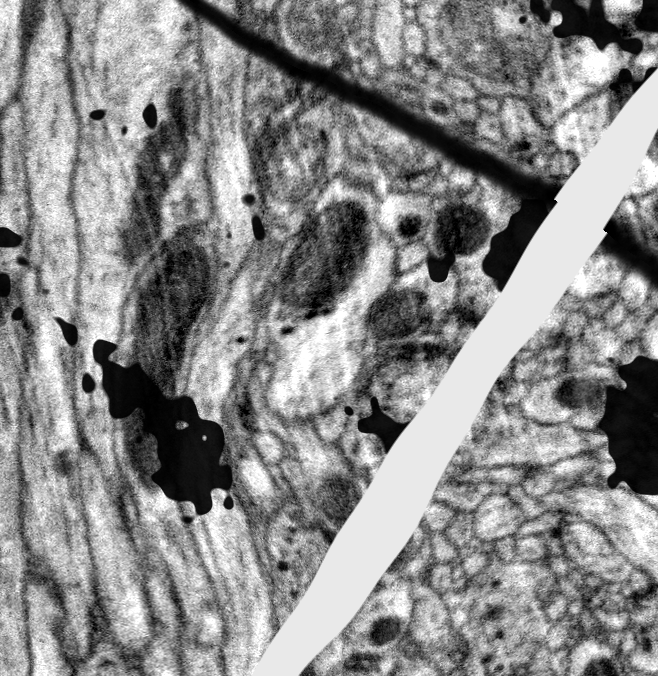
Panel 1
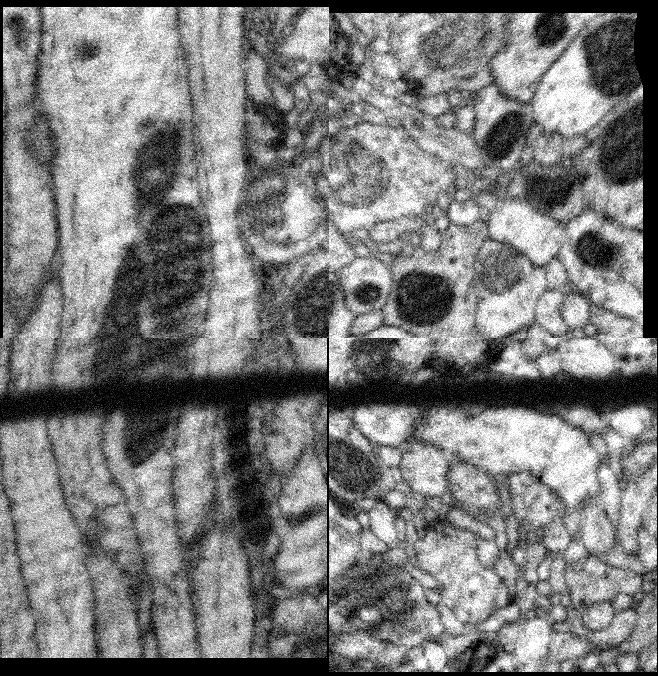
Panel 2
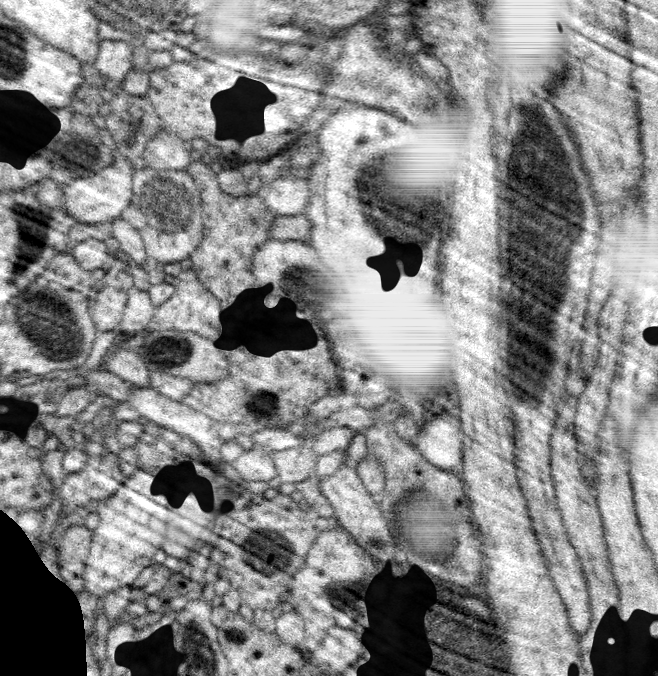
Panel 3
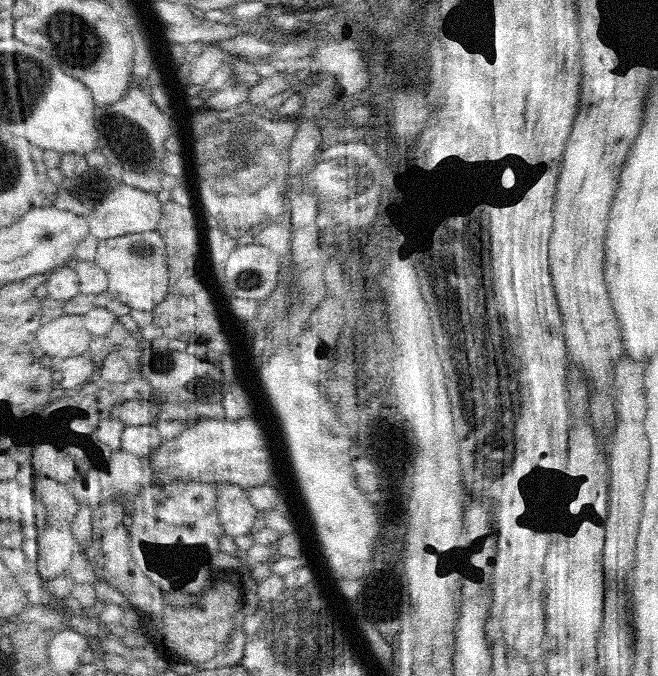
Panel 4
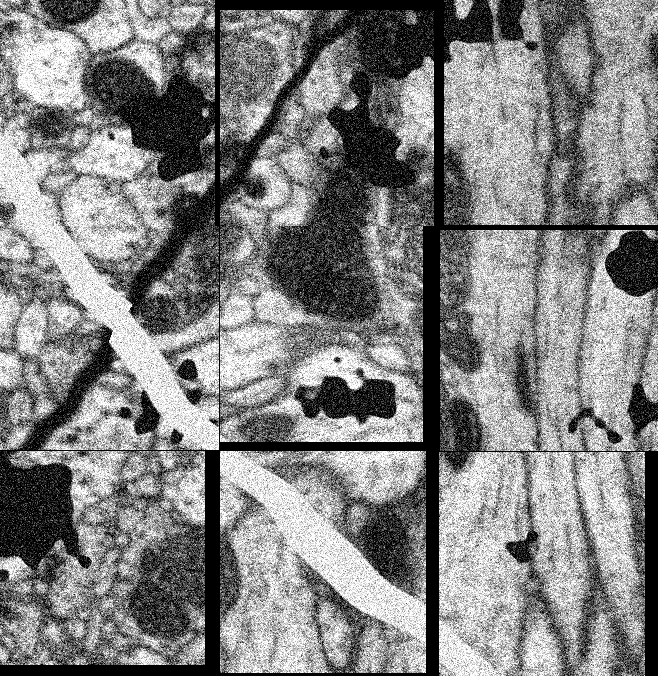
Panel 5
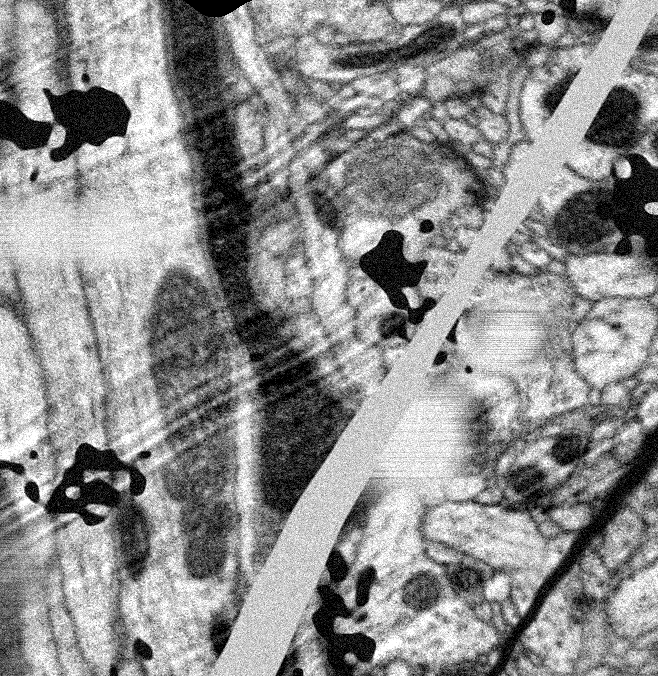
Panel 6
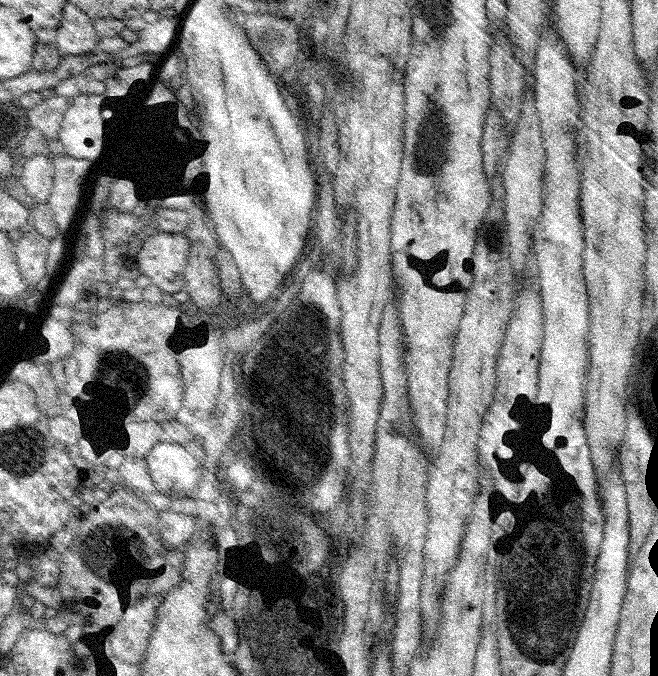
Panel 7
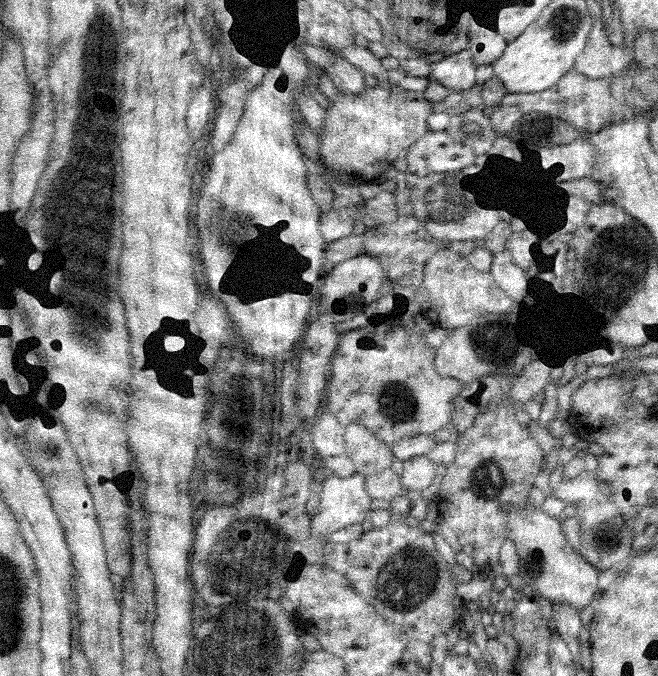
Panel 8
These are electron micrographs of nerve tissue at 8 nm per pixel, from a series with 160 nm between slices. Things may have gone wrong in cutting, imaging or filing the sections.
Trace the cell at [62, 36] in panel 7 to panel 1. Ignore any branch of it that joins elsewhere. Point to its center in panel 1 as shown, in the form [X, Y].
[524, 135]

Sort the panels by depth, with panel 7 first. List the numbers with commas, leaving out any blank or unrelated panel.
7, 8, 3, 1, 2, 4, 6, 5

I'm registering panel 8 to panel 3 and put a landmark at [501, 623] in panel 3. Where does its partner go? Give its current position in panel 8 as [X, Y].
[190, 653]

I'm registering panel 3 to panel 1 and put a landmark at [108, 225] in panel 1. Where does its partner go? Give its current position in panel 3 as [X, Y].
[611, 155]

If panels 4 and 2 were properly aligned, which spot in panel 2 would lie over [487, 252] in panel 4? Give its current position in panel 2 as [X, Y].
[135, 296]

